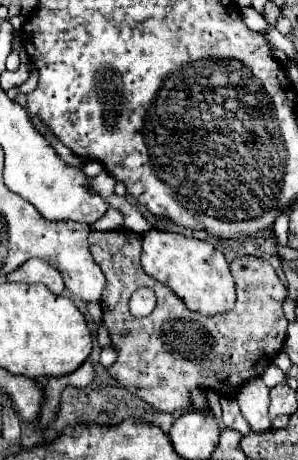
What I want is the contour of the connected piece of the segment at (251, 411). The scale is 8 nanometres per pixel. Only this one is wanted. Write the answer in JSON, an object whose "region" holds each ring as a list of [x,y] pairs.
{"region":[[[261,378],[243,384],[243,388],[239,390],[239,396],[235,396],[235,398],[239,402],[239,408],[241,408],[243,416],[251,424],[253,432],[271,430],[271,420],[267,416],[269,388],[263,384]]]}

